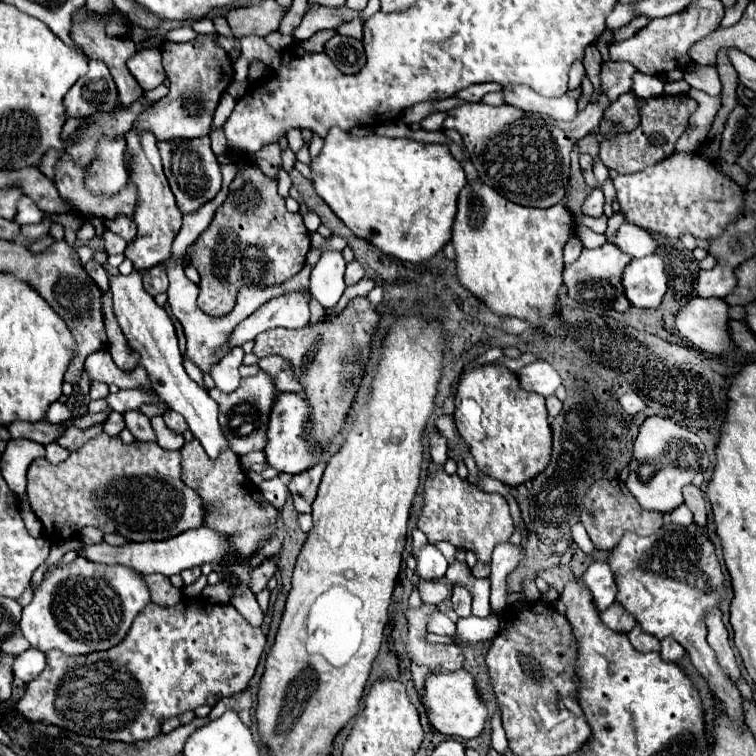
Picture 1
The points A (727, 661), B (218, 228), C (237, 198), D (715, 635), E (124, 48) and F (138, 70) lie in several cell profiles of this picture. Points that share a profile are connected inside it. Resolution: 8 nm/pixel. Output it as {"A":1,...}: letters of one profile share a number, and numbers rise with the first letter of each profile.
{"A":1,"B":2,"C":2,"D":1,"E":3,"F":4}

